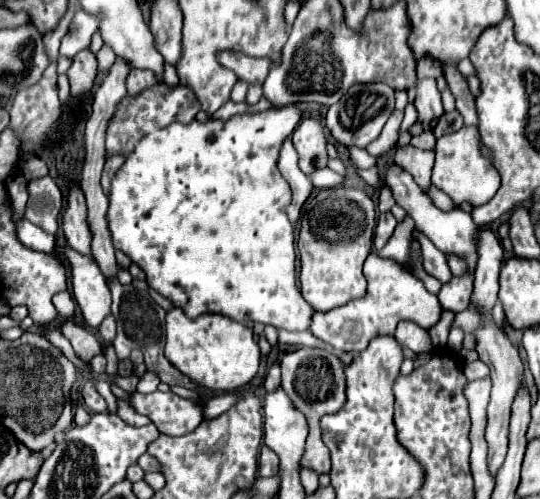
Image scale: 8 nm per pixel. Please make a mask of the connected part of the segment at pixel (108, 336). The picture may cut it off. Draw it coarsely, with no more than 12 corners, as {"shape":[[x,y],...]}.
{"shape":[[109,314],[97,332],[103,342],[115,340],[115,318]]}

